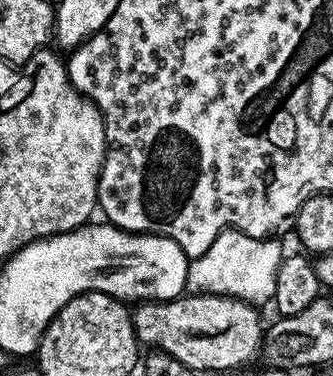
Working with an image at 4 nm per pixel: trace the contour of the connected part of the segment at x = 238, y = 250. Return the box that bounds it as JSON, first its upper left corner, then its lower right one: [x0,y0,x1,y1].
[187,231,285,303]

